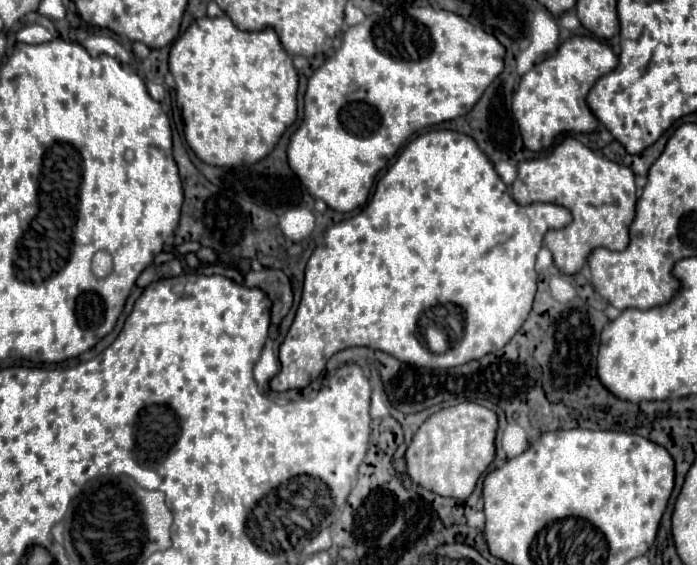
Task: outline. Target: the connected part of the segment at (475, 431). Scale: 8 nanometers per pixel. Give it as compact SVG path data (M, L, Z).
M462 402L432 414L416 430L404 454L410 480L438 496L450 496L458 500L468 498L480 474L494 460L496 428L496 414L476 402Z

